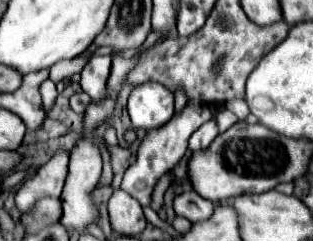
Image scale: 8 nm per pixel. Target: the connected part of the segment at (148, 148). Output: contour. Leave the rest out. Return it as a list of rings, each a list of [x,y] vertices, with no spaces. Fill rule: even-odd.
[[[187,104],[187,106],[181,110],[181,114],[173,116],[163,128],[159,128],[159,130],[155,128],[153,132],[149,132],[149,134],[143,138],[143,142],[141,142],[141,146],[139,146],[139,150],[137,150],[137,160],[127,168],[127,172],[125,172],[125,176],[123,176],[121,188],[127,190],[127,192],[131,192],[131,196],[135,196],[135,198],[139,200],[139,204],[151,206],[153,190],[155,190],[159,178],[161,178],[165,172],[169,172],[169,170],[183,158],[183,154],[185,154],[185,150],[187,150],[187,140],[189,140],[189,136],[191,136],[199,126],[203,126],[207,120],[211,120],[211,118],[213,118],[213,114],[211,114],[211,110],[209,110],[207,106],[203,106],[203,104]]]

